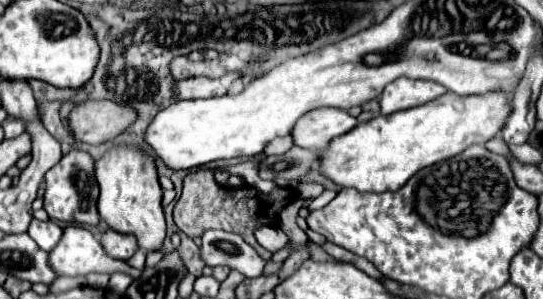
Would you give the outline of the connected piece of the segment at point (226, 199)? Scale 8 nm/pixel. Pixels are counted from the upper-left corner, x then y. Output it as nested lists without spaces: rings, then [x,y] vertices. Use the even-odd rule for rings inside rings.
[[[199,169],[187,173],[183,179],[183,193],[173,209],[175,225],[189,237],[201,237],[205,229],[223,229],[241,235],[265,261],[271,259],[271,253],[263,249],[255,239],[255,229],[261,225],[275,225],[277,213],[293,199],[291,189],[277,189],[269,195],[257,191],[255,187],[241,187],[241,189],[223,189],[213,177],[211,169]]]

